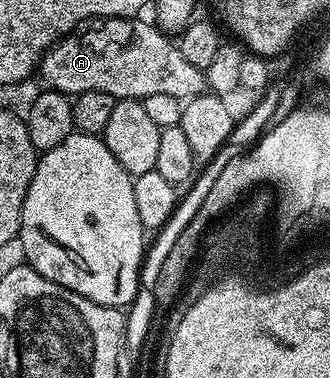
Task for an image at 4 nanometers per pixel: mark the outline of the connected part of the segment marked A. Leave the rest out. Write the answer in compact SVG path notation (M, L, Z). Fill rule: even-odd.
M124 16L124 17L100 17L98 20L92 20L90 21L80 32L75 32L72 33L71 35L67 36L63 40L59 40L58 43L54 45L49 51L43 55L42 62L39 67L39 74L40 77L43 76L44 80L48 83L46 84L52 91L56 92L62 92L63 95L66 96L76 96L81 93L87 93L89 90L101 90L102 93L107 93L110 96L114 97L115 99L123 99L123 100L144 100L146 96L149 94L169 94L169 98L177 98L180 100L180 102L186 102L189 100L192 100L194 96L201 96L204 95L208 91L208 86L207 86L207 78L204 72L204 69L198 68L197 66L193 66L193 62L188 62L185 58L185 54L181 54L181 50L179 49L178 43L173 42L172 37L168 35L168 33L164 32L162 28L156 26L150 19L147 20L139 20L143 18L136 18L135 16Z

